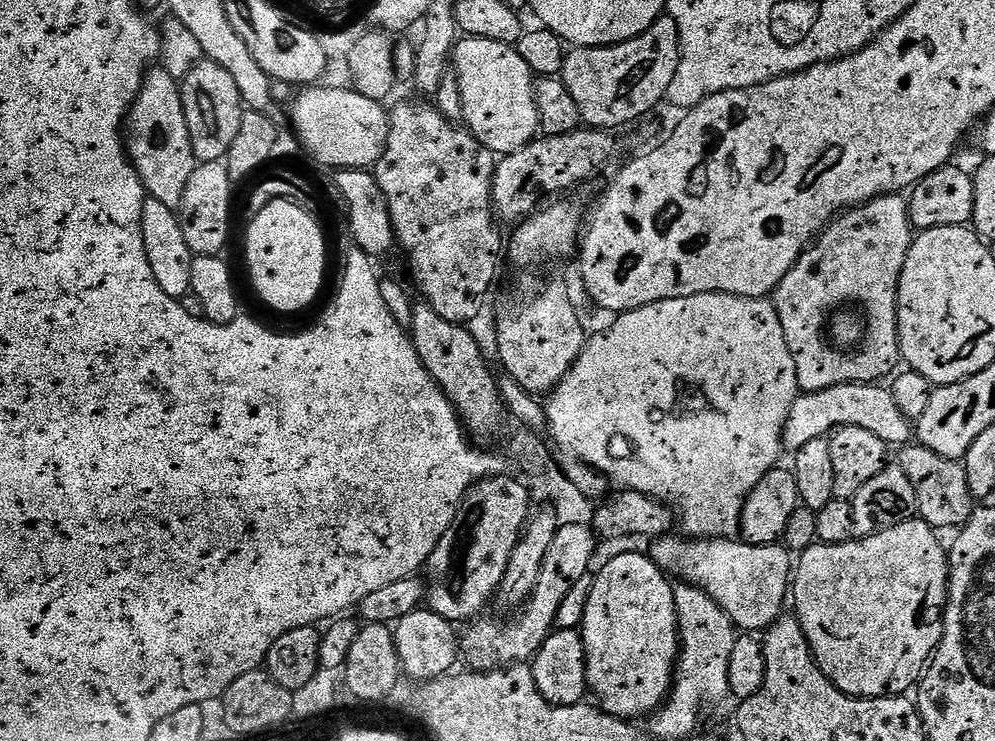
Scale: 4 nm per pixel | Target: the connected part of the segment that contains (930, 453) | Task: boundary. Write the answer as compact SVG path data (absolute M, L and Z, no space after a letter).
M919 442L901 447L899 452L898 463L906 470L910 482L916 488L916 510L919 519L926 521L933 530L956 530L967 524L972 517L974 501L963 463L942 458L942 454L934 454L934 450Z

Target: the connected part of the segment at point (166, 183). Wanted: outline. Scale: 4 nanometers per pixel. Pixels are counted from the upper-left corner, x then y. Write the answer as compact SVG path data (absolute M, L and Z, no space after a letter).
M163 67L151 69L135 104L128 109L126 147L151 199L180 210L184 207L184 195L198 161L194 124L189 109L188 112L184 109L184 96L176 84L179 84L177 77Z

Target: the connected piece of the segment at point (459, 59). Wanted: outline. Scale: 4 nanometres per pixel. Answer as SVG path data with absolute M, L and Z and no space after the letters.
M464 36L454 49L454 66L459 78L463 123L491 150L506 157L526 147L541 135L536 101L536 80L516 47L490 38Z

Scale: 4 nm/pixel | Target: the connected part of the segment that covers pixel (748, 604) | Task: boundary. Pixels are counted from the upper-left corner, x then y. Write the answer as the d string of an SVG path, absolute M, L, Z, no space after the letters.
M669 534L653 539L651 544L652 561L664 573L677 581L680 579L685 585L701 588L707 596L714 598L714 602L722 610L726 610L741 633L763 633L785 611L784 599L789 599L790 581L794 576L794 556L783 543L749 544L740 538L685 538L680 534Z

